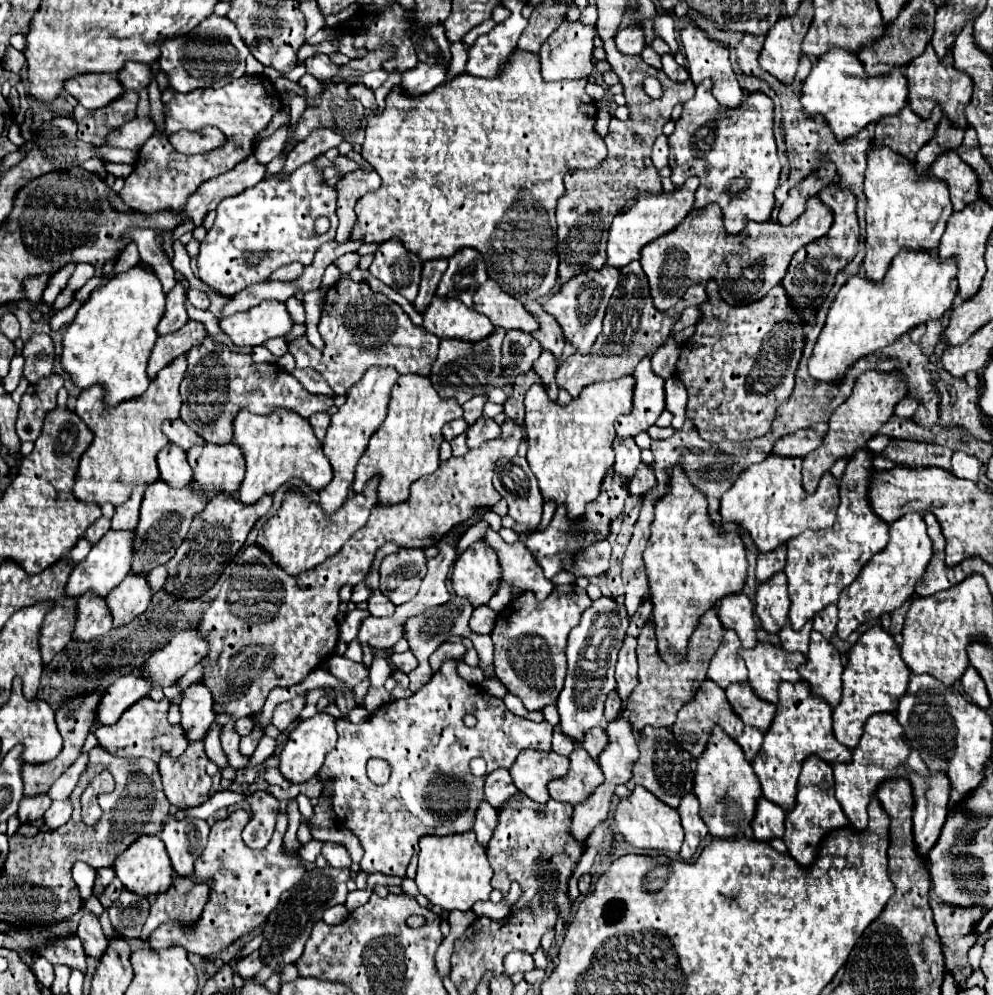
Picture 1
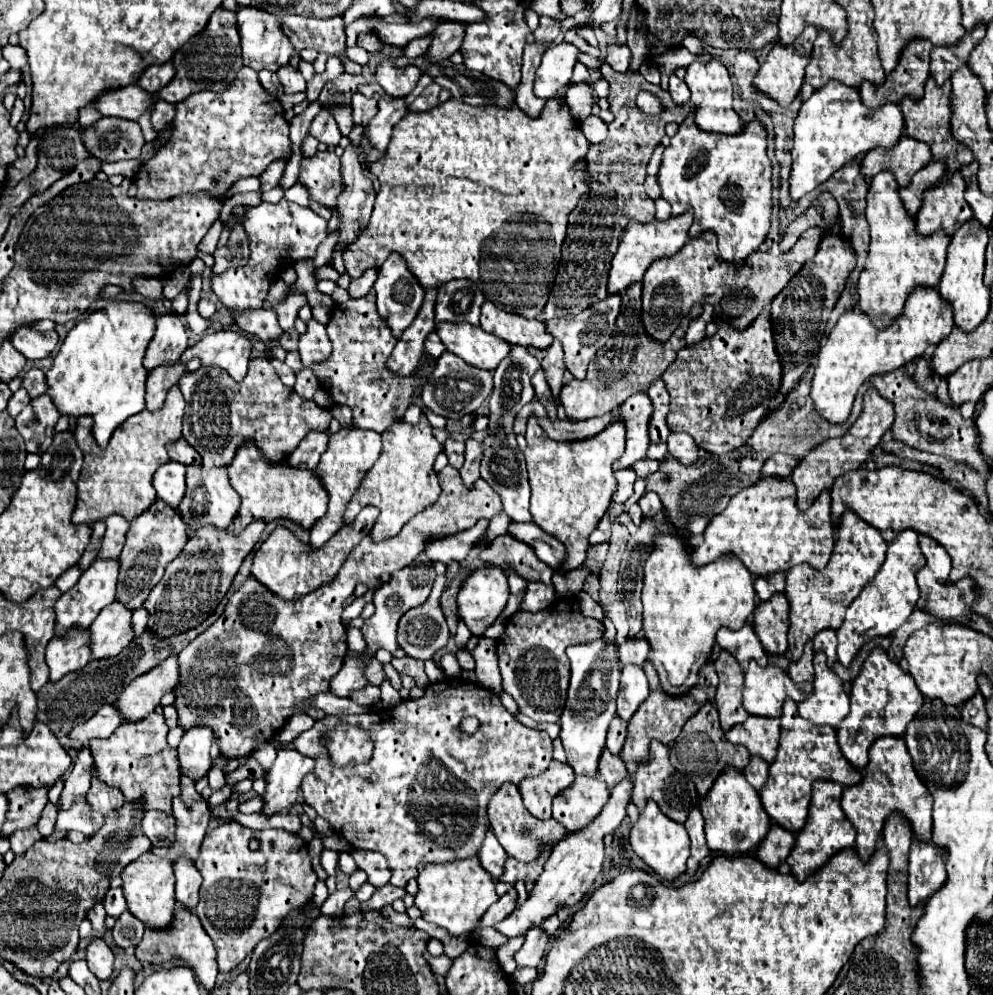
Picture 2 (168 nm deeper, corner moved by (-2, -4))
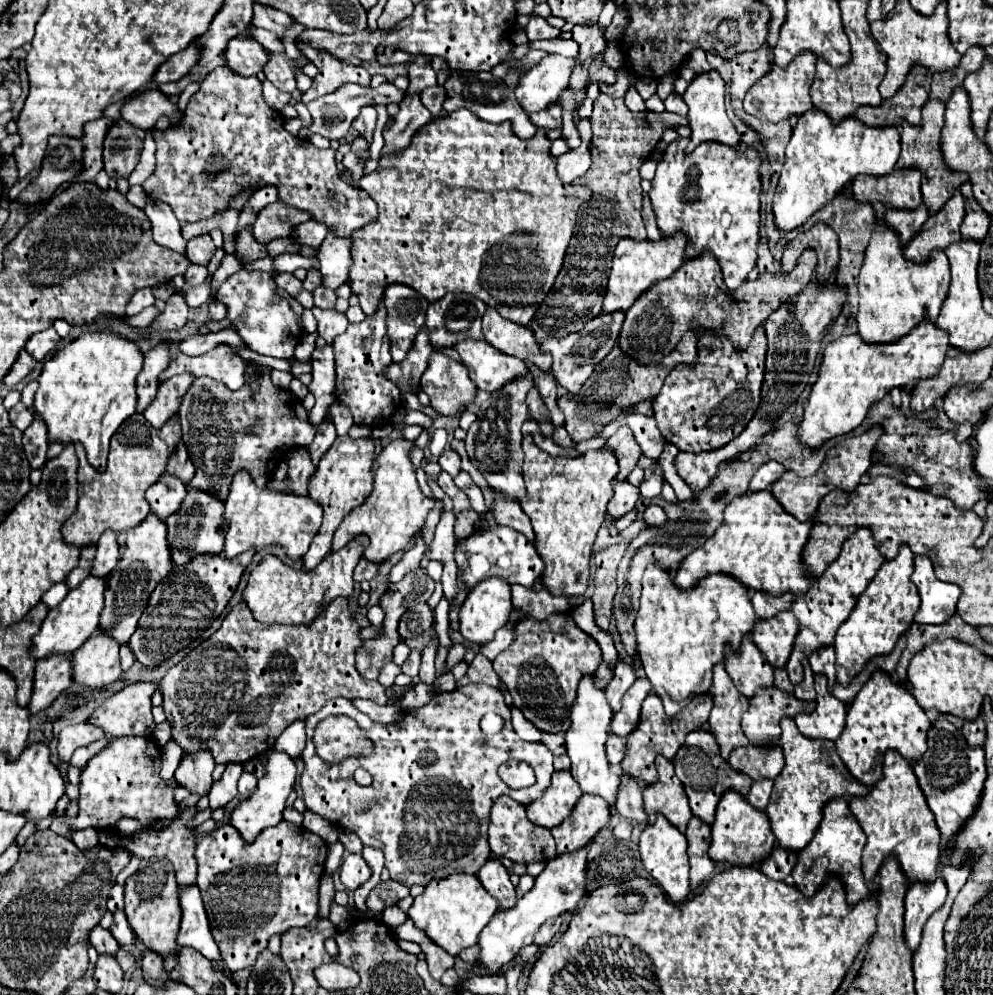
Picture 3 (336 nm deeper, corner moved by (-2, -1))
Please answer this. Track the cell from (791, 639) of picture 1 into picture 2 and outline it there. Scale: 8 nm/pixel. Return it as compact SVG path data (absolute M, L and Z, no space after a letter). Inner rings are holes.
M809 639L805 643L805 651L801 655L799 661L791 661L789 663L789 675L793 677L793 681L813 681L813 641Z

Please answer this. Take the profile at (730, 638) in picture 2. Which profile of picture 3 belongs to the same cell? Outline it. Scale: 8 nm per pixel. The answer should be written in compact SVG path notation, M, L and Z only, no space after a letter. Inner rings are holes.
M743 638L743 650L739 654L727 654L725 670L737 690L749 700L759 688L771 688L773 684L773 668L767 666L767 660L749 638Z

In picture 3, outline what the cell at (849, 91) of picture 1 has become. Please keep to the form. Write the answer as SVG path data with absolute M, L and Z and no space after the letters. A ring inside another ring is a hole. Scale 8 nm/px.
M809 110L799 118L785 150L785 164L773 198L775 228L791 232L801 228L817 210L845 190L859 174L885 176L899 160L899 130L869 130L857 118L845 118L833 124L821 110Z

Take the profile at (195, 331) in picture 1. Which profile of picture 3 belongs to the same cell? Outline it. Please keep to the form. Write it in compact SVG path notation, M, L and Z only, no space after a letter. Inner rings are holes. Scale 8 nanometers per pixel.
M181 374L181 376L169 378L167 382L163 382L163 386L159 386L157 398L155 398L153 404L143 412L145 420L147 420L153 428L163 428L173 416L177 416L179 406L181 406L181 400L183 400L183 396L187 394L191 382L193 382L191 374Z

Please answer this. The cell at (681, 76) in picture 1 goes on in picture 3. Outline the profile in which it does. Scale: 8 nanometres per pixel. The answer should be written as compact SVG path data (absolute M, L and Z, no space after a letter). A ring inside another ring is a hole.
M669 94L669 98L665 100L665 110L679 116L687 116L687 104L683 104L681 96L675 96L675 94Z

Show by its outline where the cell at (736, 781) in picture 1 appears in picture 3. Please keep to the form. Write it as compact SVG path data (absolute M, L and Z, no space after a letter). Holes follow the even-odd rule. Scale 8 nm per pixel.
M725 792L717 806L717 816L713 822L713 840L709 846L709 856L715 862L727 862L731 866L753 866L771 856L771 848L775 848L775 836L771 834L771 826L767 816L755 810L745 798L737 792Z

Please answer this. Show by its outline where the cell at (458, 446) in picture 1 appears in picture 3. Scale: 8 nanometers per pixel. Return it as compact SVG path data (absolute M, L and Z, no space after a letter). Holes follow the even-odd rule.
M447 448L447 450L441 454L439 464L441 464L441 468L443 468L447 474L451 474L453 478L461 472L461 458L459 458L459 454L453 452L451 448Z

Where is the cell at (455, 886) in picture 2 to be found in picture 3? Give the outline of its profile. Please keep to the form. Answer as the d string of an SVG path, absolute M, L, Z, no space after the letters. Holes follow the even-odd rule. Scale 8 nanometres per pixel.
M451 874L445 880L431 880L425 886L425 892L415 898L407 916L419 930L423 930L429 936L429 940L433 940L451 956L457 956L463 948L477 944L479 932L487 926L495 912L497 912L495 898L487 894L477 876Z

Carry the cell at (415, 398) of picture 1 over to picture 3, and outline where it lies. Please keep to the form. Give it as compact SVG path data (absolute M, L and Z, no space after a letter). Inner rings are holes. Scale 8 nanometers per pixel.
M393 440L385 450L381 450L379 458L373 464L373 476L375 476L375 488L367 504L361 508L355 508L339 526L339 532L335 532L331 552L343 548L357 536L367 536L369 546L365 550L365 558L373 564L387 562L393 554L403 552L405 546L411 542L411 538L423 528L425 518L429 510L433 508L433 500L425 498L417 478L415 468L409 460L409 450L413 448L413 442L409 440Z

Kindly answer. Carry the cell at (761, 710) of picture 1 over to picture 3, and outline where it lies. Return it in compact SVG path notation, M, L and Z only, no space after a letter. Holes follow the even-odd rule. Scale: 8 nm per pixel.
M747 746L747 748L739 748L739 750L735 750L735 754L731 754L729 766L735 772L743 772L753 782L757 782L757 780L765 780L765 778L775 780L783 770L785 760L783 760L779 746L773 746L771 750L767 750L767 754L763 754L763 750L759 750L757 746Z

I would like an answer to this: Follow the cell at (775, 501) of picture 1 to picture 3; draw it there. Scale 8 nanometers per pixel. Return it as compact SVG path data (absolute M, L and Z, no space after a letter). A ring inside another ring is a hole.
M767 490L735 498L727 506L723 524L715 530L713 538L681 562L673 582L679 590L689 590L709 574L727 574L749 590L763 590L773 596L781 596L785 592L803 596L813 584L813 578L805 576L801 564L801 550L809 538L809 532L811 520L799 522L797 518L791 518L791 514L787 514Z

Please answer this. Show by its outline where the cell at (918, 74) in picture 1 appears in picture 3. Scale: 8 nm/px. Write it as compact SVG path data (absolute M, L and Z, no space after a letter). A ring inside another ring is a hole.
M929 100L923 106L921 126L913 128L913 126L903 124L903 132L901 132L901 160L897 162L897 170L915 168L921 172L921 194L923 194L923 204L929 210L929 216L937 214L945 206L945 202L955 194L955 190L959 190L959 186L967 182L967 174L955 174L945 168L943 154L939 148L939 136L943 130L943 114L945 114L945 106L941 102Z

